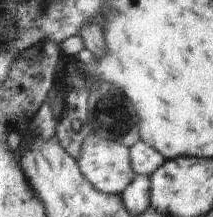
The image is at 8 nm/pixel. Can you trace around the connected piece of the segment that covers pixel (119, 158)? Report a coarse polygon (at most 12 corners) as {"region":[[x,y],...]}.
{"region":[[85,137],[75,160],[91,186],[120,195],[136,175],[126,146]]}

